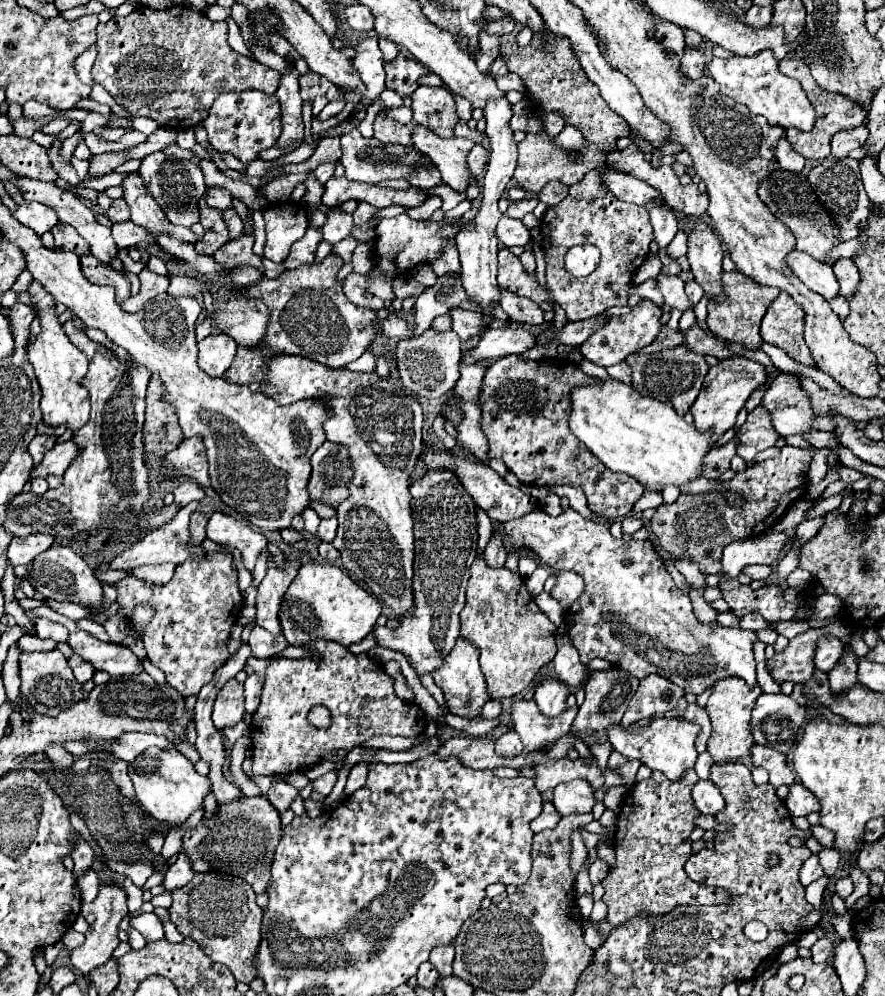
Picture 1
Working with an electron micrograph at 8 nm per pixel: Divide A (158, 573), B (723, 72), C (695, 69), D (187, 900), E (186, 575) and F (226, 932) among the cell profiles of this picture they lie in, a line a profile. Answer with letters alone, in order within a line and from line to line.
A
B
C
D F
E

